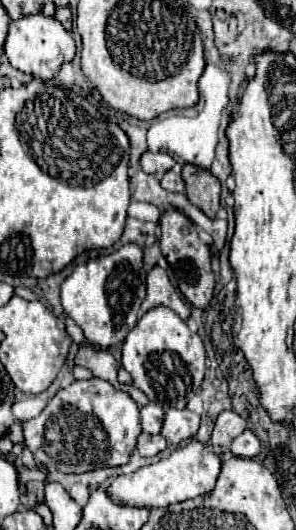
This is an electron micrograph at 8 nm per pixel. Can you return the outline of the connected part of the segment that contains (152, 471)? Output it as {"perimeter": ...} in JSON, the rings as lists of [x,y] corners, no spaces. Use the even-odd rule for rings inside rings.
{"perimeter":[[[190,440],[182,448],[174,450],[168,458],[162,458],[150,466],[142,466],[132,474],[116,476],[106,486],[106,494],[110,496],[110,500],[114,500],[114,504],[140,506],[148,510],[166,508],[170,504],[208,494],[214,488],[218,474],[220,474],[220,458],[214,454],[214,450],[208,444]]]}

